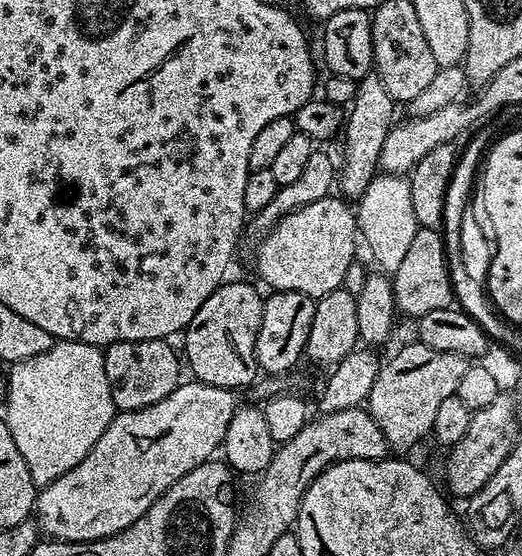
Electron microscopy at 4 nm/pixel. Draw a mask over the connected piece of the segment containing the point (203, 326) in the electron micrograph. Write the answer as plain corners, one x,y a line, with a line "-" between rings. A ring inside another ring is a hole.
231,279
221,283
210,299
198,307
198,315
194,315
182,334
182,357
187,368
188,365
192,368
191,376
207,385
233,391
240,391
243,385
250,384
252,380
255,382
258,374
256,340
262,327
263,310
264,297
254,286

